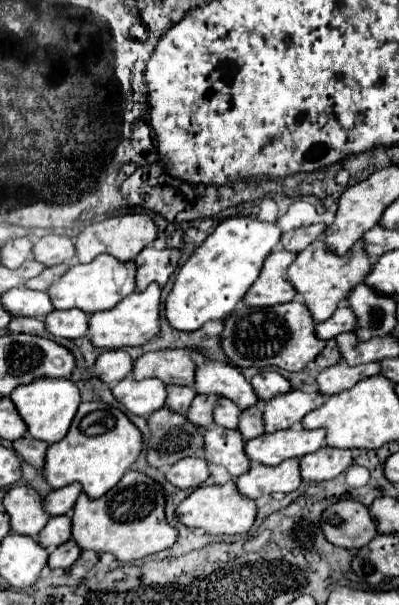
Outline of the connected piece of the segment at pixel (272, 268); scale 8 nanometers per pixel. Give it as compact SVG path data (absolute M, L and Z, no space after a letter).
M285 249L269 253L263 263L261 275L249 287L243 303L249 307L271 307L277 303L289 303L295 297L295 289L285 279L285 269L291 265L295 253Z

